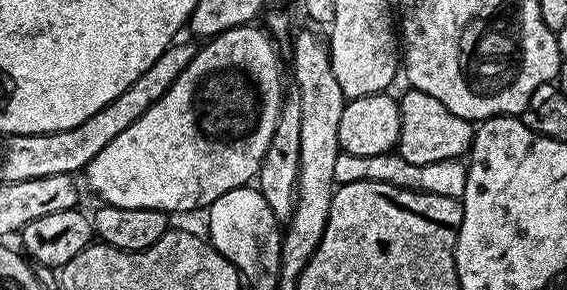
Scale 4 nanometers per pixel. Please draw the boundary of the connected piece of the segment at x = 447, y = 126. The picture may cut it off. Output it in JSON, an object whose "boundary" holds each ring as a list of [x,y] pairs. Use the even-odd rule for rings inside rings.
{"boundary":[[[412,87],[406,88],[405,94],[400,94],[401,134],[397,140],[396,152],[400,153],[407,163],[439,163],[440,161],[455,161],[464,158],[473,145],[475,125],[465,121],[459,115],[447,111],[439,99],[431,99],[423,91]]]}

